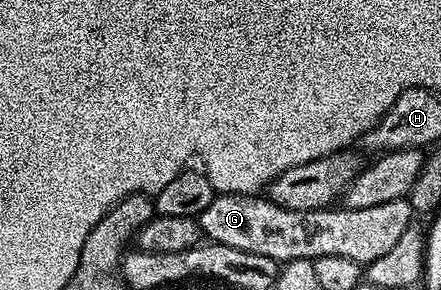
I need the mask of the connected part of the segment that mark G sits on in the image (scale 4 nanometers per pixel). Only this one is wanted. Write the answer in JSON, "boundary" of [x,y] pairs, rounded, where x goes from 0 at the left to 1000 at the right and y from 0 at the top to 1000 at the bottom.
{"boundary":[[[492,669],[451,738],[449,762],[454,803],[474,838],[612,883],[630,910],[655,903],[660,890],[710,893],[721,883],[785,883],[832,910],[857,897],[857,883],[884,869],[884,855],[902,841],[912,800],[937,776],[939,728],[923,683],[819,724],[737,717],[676,731],[639,717],[590,669]]]}

